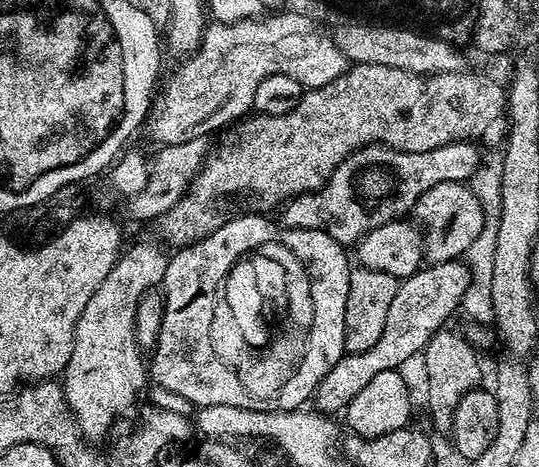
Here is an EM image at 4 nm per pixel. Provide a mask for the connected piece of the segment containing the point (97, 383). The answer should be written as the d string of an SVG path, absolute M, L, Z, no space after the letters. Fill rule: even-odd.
M134 245L128 249L108 271L108 279L92 291L92 299L88 299L88 307L84 307L76 323L72 355L60 377L66 406L78 422L78 430L94 443L113 427L118 413L124 412L148 385L148 365L138 350L134 324L138 321L142 296L153 285L161 286L168 257L154 245Z

